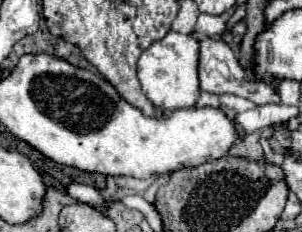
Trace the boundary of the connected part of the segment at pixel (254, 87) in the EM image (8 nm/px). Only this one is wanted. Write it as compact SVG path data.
M206 38L200 42L198 74L200 74L200 90L210 94L236 94L236 96L252 100L254 104L268 104L268 102L280 100L280 96L274 94L274 90L270 90L270 86L266 86L264 80L256 80L252 78L252 74L246 74L246 70L238 66L238 58L234 50L218 38Z

